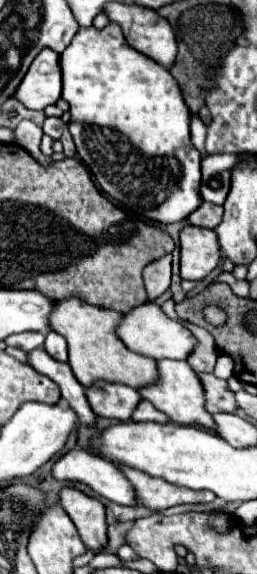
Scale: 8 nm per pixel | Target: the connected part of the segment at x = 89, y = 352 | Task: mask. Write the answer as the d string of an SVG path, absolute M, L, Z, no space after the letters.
M68 298L60 300L50 314L50 328L62 334L68 340L68 356L70 366L78 382L86 388L90 384L104 380L104 382L116 382L126 384L136 390L142 390L146 386L152 386L158 382L158 366L154 360L144 358L140 354L130 352L124 342L116 336L116 326L122 320L122 314L116 310L102 310L98 306L84 304L80 298Z

